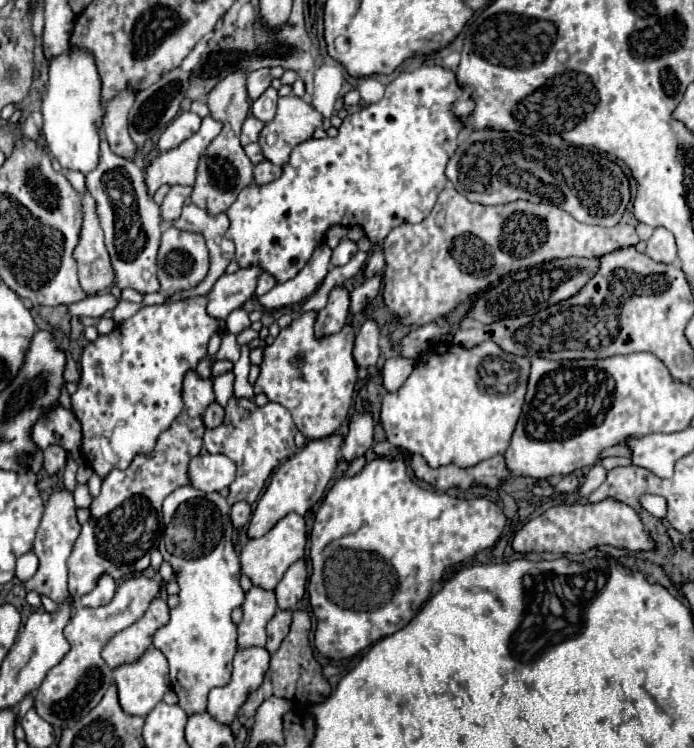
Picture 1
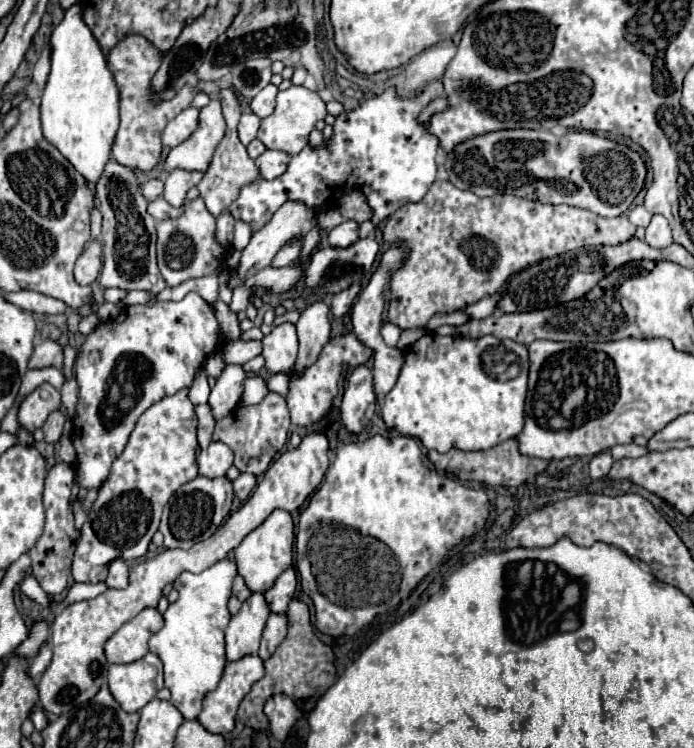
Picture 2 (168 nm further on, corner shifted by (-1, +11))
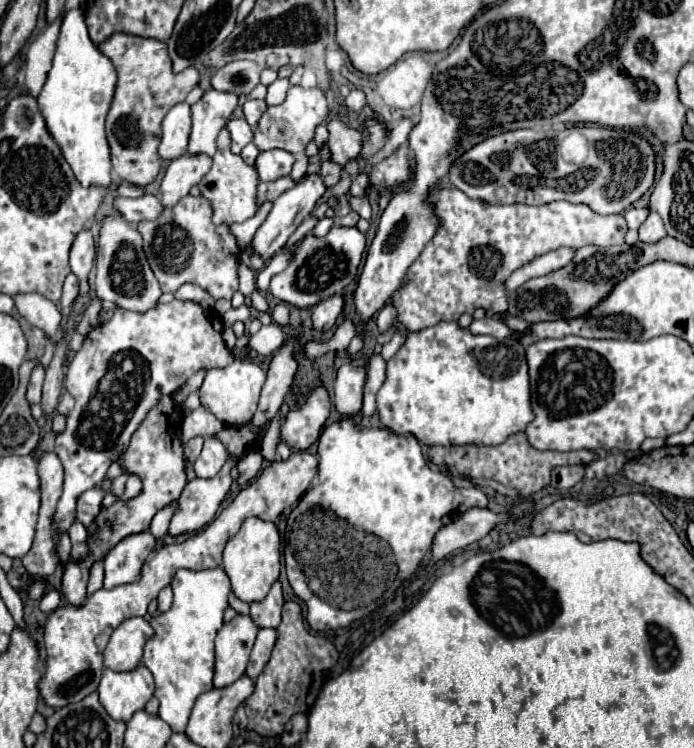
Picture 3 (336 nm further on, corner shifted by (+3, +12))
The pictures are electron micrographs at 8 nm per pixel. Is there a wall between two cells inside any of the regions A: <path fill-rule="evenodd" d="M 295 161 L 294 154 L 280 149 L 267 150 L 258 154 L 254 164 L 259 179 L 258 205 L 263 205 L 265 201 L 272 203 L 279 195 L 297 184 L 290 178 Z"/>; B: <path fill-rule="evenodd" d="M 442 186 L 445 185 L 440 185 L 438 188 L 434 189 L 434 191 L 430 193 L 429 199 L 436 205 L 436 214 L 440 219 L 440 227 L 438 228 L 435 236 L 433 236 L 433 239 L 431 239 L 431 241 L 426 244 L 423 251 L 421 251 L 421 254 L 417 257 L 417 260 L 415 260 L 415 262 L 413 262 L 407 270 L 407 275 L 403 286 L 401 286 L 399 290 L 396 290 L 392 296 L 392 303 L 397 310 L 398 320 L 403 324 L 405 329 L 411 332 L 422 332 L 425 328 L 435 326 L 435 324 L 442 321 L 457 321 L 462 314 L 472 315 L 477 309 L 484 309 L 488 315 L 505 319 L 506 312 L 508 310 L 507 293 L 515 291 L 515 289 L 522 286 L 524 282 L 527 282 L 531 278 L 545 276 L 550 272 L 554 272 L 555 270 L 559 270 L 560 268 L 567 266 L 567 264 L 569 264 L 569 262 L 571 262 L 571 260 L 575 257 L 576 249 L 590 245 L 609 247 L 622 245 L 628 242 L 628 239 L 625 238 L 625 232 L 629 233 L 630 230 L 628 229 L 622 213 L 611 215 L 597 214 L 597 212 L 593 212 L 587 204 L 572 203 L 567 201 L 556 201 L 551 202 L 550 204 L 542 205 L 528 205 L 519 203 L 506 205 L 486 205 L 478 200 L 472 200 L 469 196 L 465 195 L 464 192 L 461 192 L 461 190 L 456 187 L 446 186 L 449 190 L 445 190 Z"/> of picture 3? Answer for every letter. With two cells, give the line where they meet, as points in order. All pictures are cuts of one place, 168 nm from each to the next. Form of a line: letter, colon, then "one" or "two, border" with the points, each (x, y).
A: two, border (289, 176), (285, 175), (273, 180), (259, 182)
B: two, border (575, 249), (561, 246), (534, 257), (505, 281), (503, 286), (507, 292)

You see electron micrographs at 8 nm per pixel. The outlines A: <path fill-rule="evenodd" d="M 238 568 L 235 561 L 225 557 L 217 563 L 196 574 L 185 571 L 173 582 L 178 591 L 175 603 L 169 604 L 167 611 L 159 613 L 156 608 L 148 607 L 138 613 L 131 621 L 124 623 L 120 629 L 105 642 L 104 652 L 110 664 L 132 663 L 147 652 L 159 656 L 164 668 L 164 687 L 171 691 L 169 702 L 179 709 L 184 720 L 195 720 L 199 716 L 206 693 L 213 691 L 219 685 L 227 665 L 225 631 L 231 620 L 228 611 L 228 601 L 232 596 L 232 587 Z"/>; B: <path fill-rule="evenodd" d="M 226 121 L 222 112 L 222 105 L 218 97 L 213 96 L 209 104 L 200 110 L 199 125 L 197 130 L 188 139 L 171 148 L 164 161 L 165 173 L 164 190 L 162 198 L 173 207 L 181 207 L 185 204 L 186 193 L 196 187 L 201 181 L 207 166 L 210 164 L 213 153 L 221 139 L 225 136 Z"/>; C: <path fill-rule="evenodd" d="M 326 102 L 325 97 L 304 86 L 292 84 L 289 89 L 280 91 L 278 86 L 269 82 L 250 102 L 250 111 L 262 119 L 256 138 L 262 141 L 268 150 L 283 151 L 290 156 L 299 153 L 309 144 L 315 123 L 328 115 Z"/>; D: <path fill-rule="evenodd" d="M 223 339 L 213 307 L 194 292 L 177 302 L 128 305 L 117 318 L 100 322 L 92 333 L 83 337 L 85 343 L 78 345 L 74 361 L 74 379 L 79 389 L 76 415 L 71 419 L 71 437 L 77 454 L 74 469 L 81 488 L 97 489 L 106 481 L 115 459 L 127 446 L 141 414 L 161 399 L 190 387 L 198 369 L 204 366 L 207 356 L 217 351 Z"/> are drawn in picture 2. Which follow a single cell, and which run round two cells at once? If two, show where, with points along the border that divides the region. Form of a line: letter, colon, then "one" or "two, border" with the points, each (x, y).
A: two, border (163, 615), (162, 625), (148, 638), (147, 647), (149, 651)
B: two, border (203, 172), (174, 168), (165, 174)
C: two, border (278, 90), (275, 95), (274, 108), (262, 119)
D: one

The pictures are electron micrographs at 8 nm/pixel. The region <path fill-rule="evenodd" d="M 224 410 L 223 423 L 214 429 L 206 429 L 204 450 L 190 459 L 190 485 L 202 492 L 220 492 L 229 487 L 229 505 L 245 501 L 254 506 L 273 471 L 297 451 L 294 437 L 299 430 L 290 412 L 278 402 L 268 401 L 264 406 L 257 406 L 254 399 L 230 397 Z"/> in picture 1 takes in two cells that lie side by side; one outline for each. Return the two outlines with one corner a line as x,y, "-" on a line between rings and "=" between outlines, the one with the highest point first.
230,397
224,410
223,423
214,429
206,429
203,449
210,454
220,453
227,456
237,466
235,480
229,487
230,494
227,497
229,505
245,501
254,506
273,471
297,451
294,437
299,430
290,412
278,402
268,401
264,406
257,406
254,399
=
203,450
189,462
190,485
202,492
220,492
222,489
230,487
236,474
237,466
235,462
220,453
210,454

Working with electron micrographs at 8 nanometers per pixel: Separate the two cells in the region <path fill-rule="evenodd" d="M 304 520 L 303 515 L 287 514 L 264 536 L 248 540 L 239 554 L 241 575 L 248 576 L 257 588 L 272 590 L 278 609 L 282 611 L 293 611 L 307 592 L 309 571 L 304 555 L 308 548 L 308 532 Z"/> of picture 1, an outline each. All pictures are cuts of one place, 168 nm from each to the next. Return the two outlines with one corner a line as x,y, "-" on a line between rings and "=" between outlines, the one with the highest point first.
287,514
264,536
248,540
239,554
241,575
248,576
253,586
273,591
288,568
296,561
304,559
308,548
308,532
304,520
303,515
=
304,559
292,564
273,590
278,609
293,611
307,592
309,571

